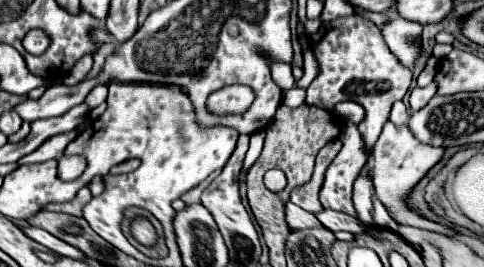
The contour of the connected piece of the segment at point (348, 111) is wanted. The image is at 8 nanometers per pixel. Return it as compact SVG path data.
M343 101L335 106L334 114L339 119L359 123L363 119L363 107L359 103L353 103L353 101Z

